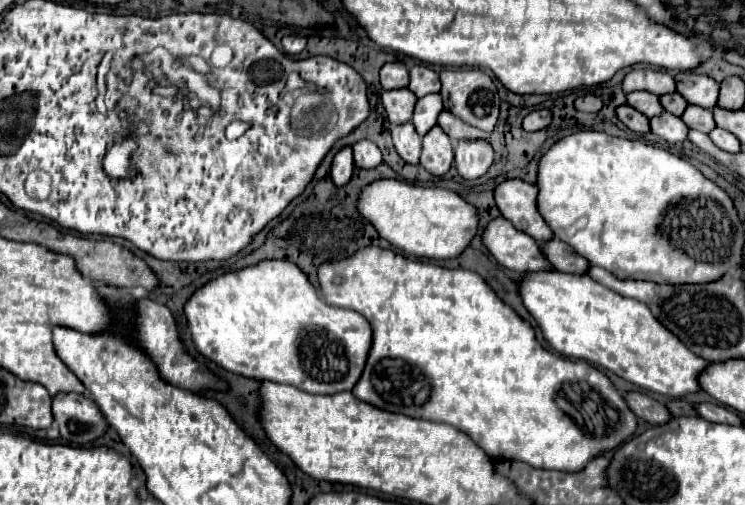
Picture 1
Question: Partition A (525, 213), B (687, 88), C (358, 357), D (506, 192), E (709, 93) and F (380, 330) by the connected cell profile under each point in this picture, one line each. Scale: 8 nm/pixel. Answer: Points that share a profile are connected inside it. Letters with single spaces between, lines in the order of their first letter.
A D
B E
C
F

